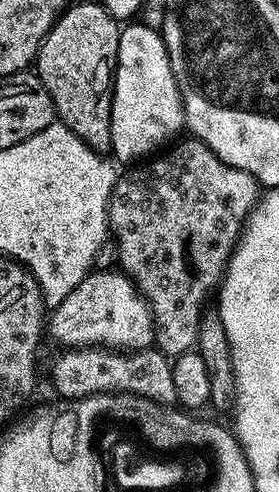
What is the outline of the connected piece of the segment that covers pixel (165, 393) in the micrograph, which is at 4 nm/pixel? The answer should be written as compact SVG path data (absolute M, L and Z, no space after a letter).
M141 349L130 355L90 354L90 356L78 356L78 358L70 356L64 364L68 364L68 366L62 366L64 370L60 370L60 362L58 362L58 368L50 368L50 378L54 380L53 389L56 394L66 392L66 396L70 394L74 400L77 400L89 395L129 392L131 395L153 401L163 408L177 403L171 363L157 349Z

